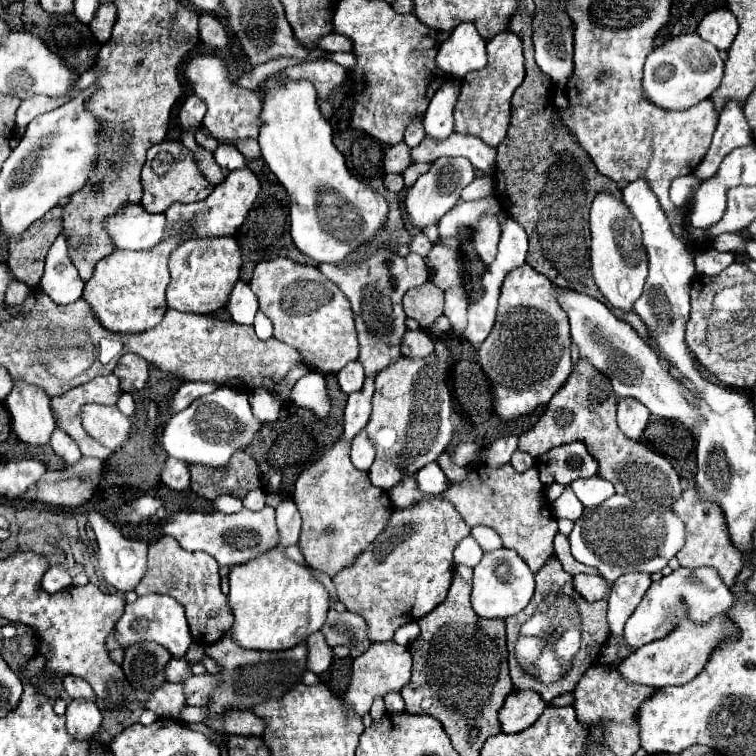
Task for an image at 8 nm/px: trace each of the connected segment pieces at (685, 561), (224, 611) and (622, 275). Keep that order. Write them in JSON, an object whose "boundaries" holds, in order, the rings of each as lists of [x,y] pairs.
{"boundaries":[[[[691,485],[687,491],[683,491],[683,495],[671,505],[671,509],[685,521],[687,525],[687,533],[685,533],[685,547],[677,553],[677,559],[681,563],[681,567],[701,567],[701,565],[709,565],[713,569],[719,571],[721,579],[731,587],[737,571],[741,571],[741,553],[737,549],[733,549],[727,533],[725,533],[725,525],[723,525],[723,515],[721,509],[709,501],[701,501],[697,499],[695,487]]],[[[163,535],[159,541],[149,545],[149,559],[145,577],[139,581],[135,593],[163,593],[177,599],[185,607],[185,615],[189,621],[191,637],[197,645],[213,645],[217,643],[233,625],[233,615],[229,613],[227,597],[219,589],[219,565],[207,553],[189,553],[185,551],[177,539]]],[[[601,191],[591,205],[591,271],[599,291],[605,299],[621,309],[631,311],[633,303],[639,299],[645,279],[647,279],[647,253],[641,241],[641,229],[635,217],[625,207],[623,199],[609,191]]]]}

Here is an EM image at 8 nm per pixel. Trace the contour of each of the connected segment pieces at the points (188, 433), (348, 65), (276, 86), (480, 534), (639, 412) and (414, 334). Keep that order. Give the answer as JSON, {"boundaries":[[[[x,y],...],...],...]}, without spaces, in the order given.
{"boundaries":[[[[219,387],[217,391],[193,401],[181,413],[173,415],[163,429],[161,445],[169,457],[185,463],[225,467],[229,457],[241,447],[249,445],[259,429],[261,423],[251,413],[247,393],[233,387]]],[[[327,53],[327,55],[329,55],[329,59],[333,59],[335,63],[343,65],[343,69],[347,69],[347,71],[351,71],[353,65],[357,65],[357,59],[353,57],[353,53]]],[[[273,73],[263,83],[263,107],[259,145],[263,161],[279,179],[279,184],[289,195],[291,239],[295,247],[319,263],[339,263],[361,243],[369,241],[377,229],[387,221],[387,201],[375,193],[369,185],[355,179],[347,167],[343,155],[333,145],[331,125],[319,111],[315,87],[309,81],[283,79],[283,73]]],[[[473,527],[469,535],[479,543],[479,547],[483,551],[495,551],[495,549],[503,547],[501,545],[501,537],[493,529],[489,529],[489,527]]],[[[619,399],[617,425],[629,439],[639,439],[649,421],[649,409],[637,399]]],[[[407,329],[401,339],[401,353],[407,357],[427,357],[433,351],[431,337],[421,329]]]]}

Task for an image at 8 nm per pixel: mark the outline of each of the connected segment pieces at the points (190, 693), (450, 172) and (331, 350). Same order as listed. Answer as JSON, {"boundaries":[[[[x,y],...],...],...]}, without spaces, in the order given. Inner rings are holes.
{"boundaries":[[[[193,675],[189,677],[183,685],[185,685],[185,693],[187,693],[187,705],[203,705],[209,701],[209,693],[213,693],[213,689],[217,687],[219,675]]],[[[439,157],[431,163],[431,169],[419,177],[419,181],[407,189],[405,195],[405,211],[411,223],[419,229],[437,223],[447,211],[457,203],[463,187],[467,187],[475,179],[475,167],[465,157]]],[[[277,257],[271,261],[261,261],[251,279],[251,289],[259,299],[259,309],[273,321],[275,337],[291,347],[295,347],[307,363],[323,373],[341,371],[349,361],[357,359],[357,331],[354,314],[349,299],[327,281],[317,267],[293,263],[287,257]],[[317,283],[325,285],[331,293],[329,299],[313,299],[303,285]]]]}

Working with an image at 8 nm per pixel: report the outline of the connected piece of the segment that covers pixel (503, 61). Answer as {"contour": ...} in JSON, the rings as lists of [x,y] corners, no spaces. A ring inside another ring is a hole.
{"contour":[[[503,31],[487,41],[487,55],[487,71],[471,71],[463,77],[461,95],[455,105],[455,131],[477,135],[487,145],[497,147],[507,135],[507,125],[511,119],[511,95],[525,75],[521,39],[511,31]]]}

